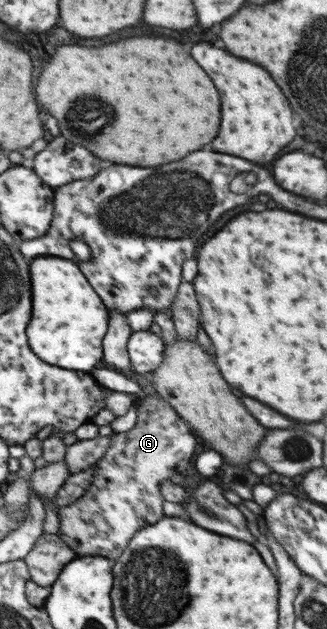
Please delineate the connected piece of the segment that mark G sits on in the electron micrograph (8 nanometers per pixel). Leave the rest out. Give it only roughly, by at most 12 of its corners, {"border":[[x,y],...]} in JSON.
{"border":[[141,394],[134,427],[112,433],[59,535],[118,560],[162,517],[194,434]]}

